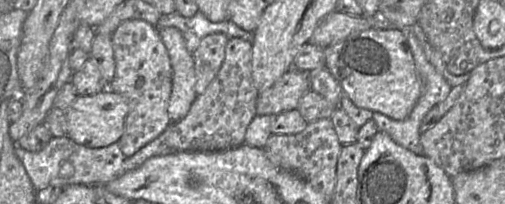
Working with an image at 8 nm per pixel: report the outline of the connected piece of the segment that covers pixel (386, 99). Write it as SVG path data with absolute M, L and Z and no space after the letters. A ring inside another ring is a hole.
M370 28L325 47L324 54L325 68L339 82L343 94L359 108L404 120L422 93L422 79L405 30Z

